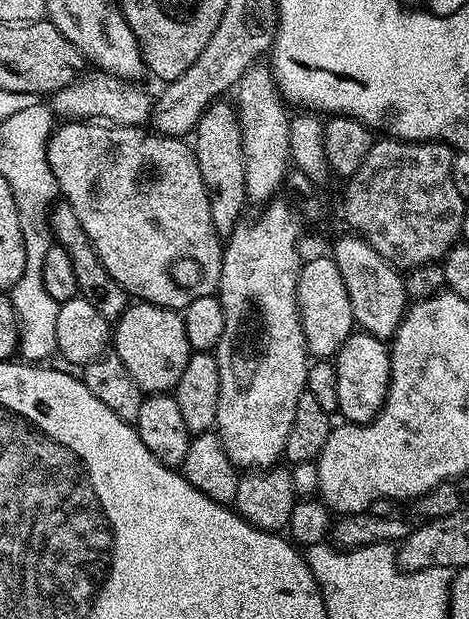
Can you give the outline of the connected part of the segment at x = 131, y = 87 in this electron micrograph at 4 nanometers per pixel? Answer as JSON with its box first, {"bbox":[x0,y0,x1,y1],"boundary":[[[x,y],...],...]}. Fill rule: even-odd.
{"bbox":[52,71,152,127],"boundary":[[[90,71],[90,74],[88,73],[79,76],[77,81],[73,81],[68,87],[59,89],[57,93],[53,94],[52,109],[59,118],[77,119],[79,121],[94,121],[97,119],[99,122],[109,123],[111,125],[136,125],[139,127],[145,126],[149,122],[152,97],[149,97],[141,89],[143,86],[139,82],[125,81],[116,75],[101,71]]]}

